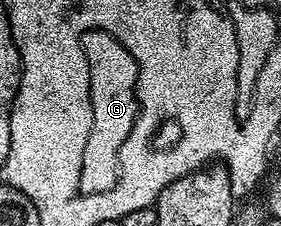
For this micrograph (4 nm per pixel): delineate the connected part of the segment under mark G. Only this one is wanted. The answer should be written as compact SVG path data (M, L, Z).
M90 33L84 39L90 55L92 65L92 87L94 87L94 101L96 101L96 129L92 131L92 137L88 141L86 149L86 164L92 165L96 159L108 159L104 172L91 172L90 181L82 180L82 189L76 191L78 197L85 199L87 195L103 193L117 186L116 178L120 175L120 166L124 167L126 160L121 156L124 145L132 137L142 113L140 107L144 101L138 101L136 97L136 83L130 91L130 85L134 81L134 65L130 57L124 53L124 49L112 41L110 37L102 33Z

